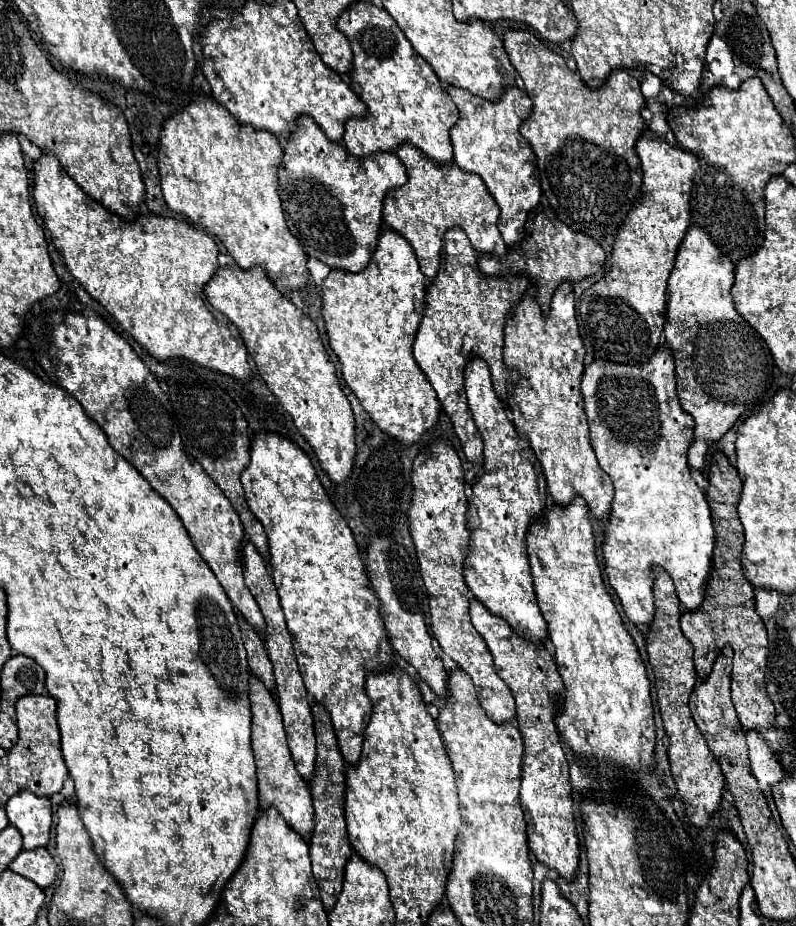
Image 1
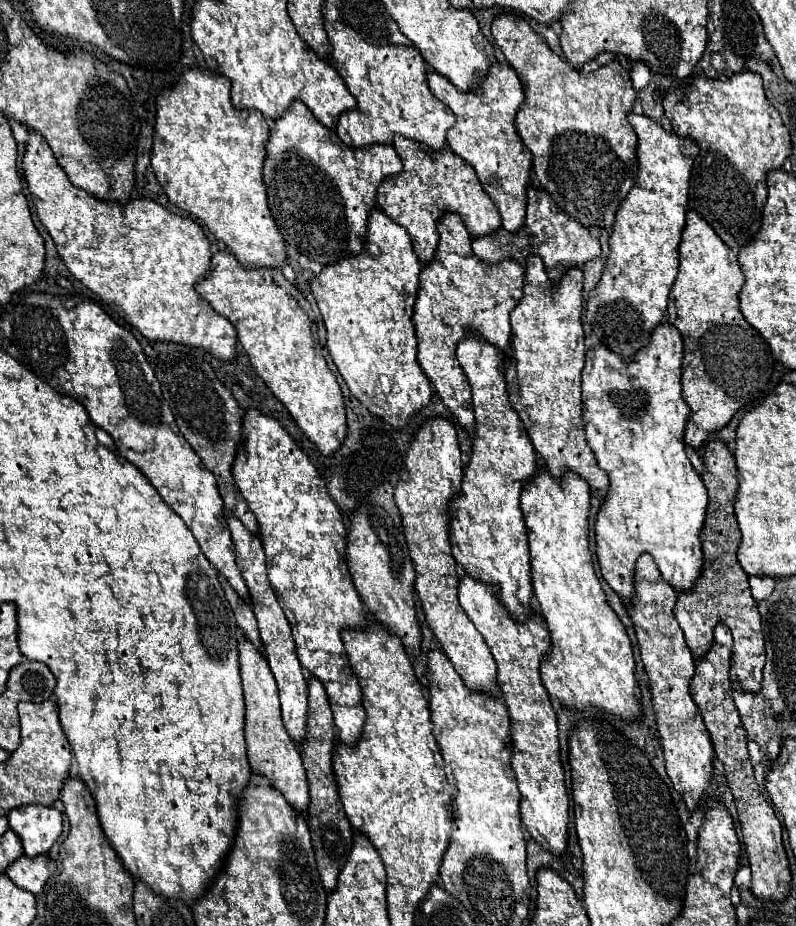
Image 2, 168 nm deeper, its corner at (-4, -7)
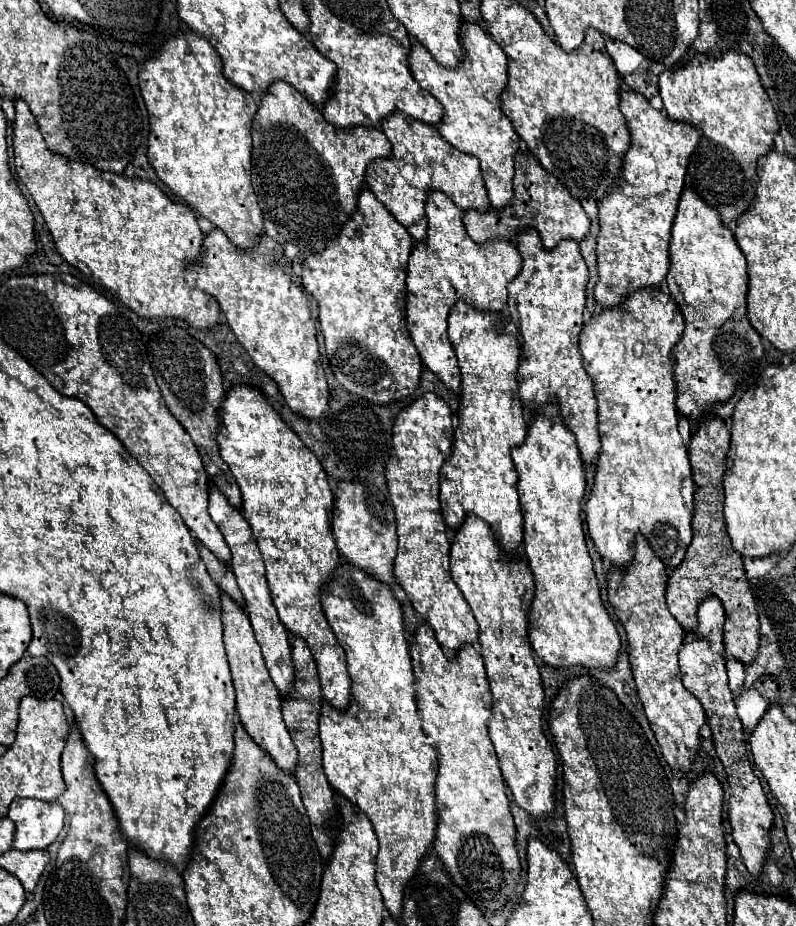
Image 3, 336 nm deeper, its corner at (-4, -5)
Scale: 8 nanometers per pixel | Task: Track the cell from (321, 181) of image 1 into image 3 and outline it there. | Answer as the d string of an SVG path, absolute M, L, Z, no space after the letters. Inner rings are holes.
M276 82L272 84L272 88L268 90L268 96L264 96L260 100L260 106L258 106L258 112L254 116L254 122L252 122L252 140L254 140L254 148L252 148L252 184L258 184L258 204L262 208L264 214L270 214L270 220L278 234L286 240L286 242L292 242L296 244L304 254L318 254L324 250L324 246L328 246L328 242L332 242L338 232L342 230L342 226L354 216L354 212L358 210L358 194L362 192L362 186L364 186L364 176L366 176L366 168L368 164L376 162L378 158L388 158L388 154L392 154L392 146L388 142L388 138L384 136L382 130L336 130L332 124L328 124L322 116L320 110L316 110L314 106L308 104L308 100L290 84L286 82Z

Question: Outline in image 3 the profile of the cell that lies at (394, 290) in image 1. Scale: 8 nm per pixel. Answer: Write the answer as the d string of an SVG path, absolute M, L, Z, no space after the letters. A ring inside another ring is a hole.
M364 188L358 212L338 238L302 264L302 286L318 302L334 376L348 392L380 406L404 400L420 384L422 362L406 330L406 266L412 248L414 240L406 228Z

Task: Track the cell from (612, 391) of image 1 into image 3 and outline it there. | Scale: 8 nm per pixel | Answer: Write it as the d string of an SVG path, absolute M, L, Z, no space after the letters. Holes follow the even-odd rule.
M638 290L630 294L618 310L602 310L592 316L580 334L584 370L594 382L594 394L598 400L598 432L602 442L592 496L586 504L586 524L600 558L616 568L626 568L634 560L636 534L642 534L650 542L656 556L670 570L680 566L686 548L692 542L696 484L692 480L688 450L678 432L678 392L672 372L672 350L678 344L682 330L682 314L670 296L662 290Z

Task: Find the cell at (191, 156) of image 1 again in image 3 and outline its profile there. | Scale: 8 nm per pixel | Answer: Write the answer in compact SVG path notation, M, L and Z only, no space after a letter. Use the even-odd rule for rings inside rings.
M196 34L174 36L162 46L156 58L150 58L140 66L140 92L150 120L148 160L158 178L196 214L208 218L216 228L220 228L236 248L254 248L260 234L264 234L264 216L250 182L252 120L258 112L256 100L224 78L220 56Z

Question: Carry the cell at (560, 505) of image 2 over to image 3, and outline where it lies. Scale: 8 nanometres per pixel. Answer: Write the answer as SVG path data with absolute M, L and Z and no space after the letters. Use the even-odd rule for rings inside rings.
M546 406L540 414L530 420L528 434L522 446L512 450L514 466L518 472L518 494L520 508L524 512L524 550L534 574L536 596L530 608L530 642L534 652L542 658L546 666L552 668L600 668L608 670L616 666L620 652L620 634L614 620L606 612L600 586L592 568L592 560L586 548L586 538L582 530L582 496L586 492L584 464L580 452L574 444L574 434L564 426L554 406Z

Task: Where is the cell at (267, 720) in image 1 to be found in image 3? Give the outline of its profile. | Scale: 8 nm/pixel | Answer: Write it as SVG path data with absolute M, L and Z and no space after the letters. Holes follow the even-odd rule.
M222 594L222 624L224 624L224 642L226 642L226 652L228 652L228 660L230 660L230 670L232 670L232 680L234 680L234 688L236 688L236 710L240 716L240 722L244 726L244 730L248 732L248 736L270 754L270 758L276 762L276 766L294 776L296 770L296 762L298 762L298 752L296 746L284 726L282 720L282 698L280 692L274 688L274 682L268 674L268 668L264 664L262 658L262 650L256 644L256 638L252 634L252 626L250 620L246 616L246 612L236 606L236 602L232 602L228 598L228 594Z

